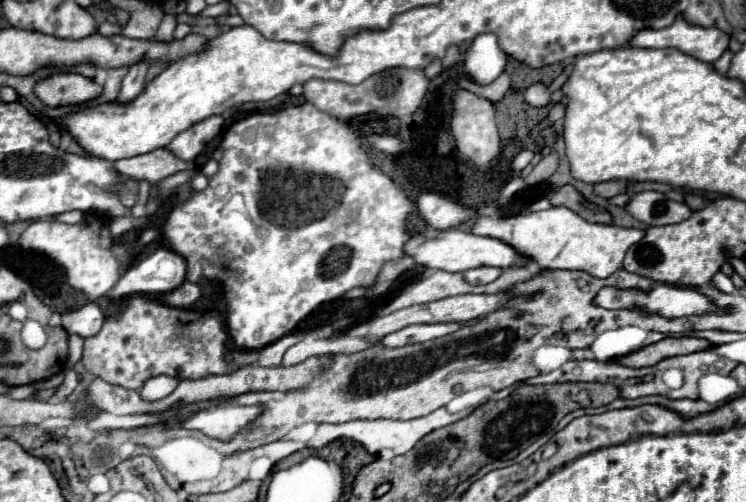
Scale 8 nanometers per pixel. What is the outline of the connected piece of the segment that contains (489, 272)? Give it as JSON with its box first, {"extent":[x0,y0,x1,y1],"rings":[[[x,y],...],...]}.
{"extent":[464,266,502,284],"rings":[[[480,266],[480,268],[466,270],[466,272],[464,272],[464,278],[466,278],[470,284],[488,284],[488,282],[494,282],[500,274],[502,274],[500,268]]]}

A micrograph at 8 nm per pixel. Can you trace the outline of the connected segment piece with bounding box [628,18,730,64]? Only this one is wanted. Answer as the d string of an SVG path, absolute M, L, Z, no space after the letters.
M684 18L662 30L640 30L634 38L628 40L630 48L676 48L682 54L688 54L700 62L716 62L722 52L728 48L728 34L718 28L692 26Z

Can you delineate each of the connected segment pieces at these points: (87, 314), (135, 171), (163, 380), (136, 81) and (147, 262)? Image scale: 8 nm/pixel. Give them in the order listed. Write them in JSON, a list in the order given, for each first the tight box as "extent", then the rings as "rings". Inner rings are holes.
[{"extent":[62,302,105,338],"rings":[[[90,302],[90,304],[82,306],[80,310],[62,314],[62,326],[70,334],[78,334],[82,338],[88,338],[88,336],[100,332],[104,319],[105,316],[100,306],[96,302]]]},{"extent":[114,150,188,184],"rings":[[[154,150],[152,154],[142,154],[136,158],[116,160],[114,168],[128,178],[134,180],[148,180],[150,184],[156,184],[180,170],[188,168],[188,162],[176,158],[170,150]]]},{"extent":[140,376,178,400],"rings":[[[154,376],[144,384],[140,394],[142,394],[144,400],[160,400],[160,398],[168,396],[174,390],[176,382],[178,380],[170,378],[170,376]]]},{"extent":[116,62,148,104],"rings":[[[140,62],[140,64],[130,66],[130,70],[128,70],[124,82],[122,82],[122,90],[120,90],[118,98],[116,98],[116,102],[128,104],[128,102],[132,102],[144,90],[146,70],[148,70],[148,64],[146,62]]]},{"extent":[110,246,186,298],"rings":[[[162,246],[126,270],[112,288],[110,298],[122,298],[126,294],[168,294],[182,286],[184,278],[186,264],[182,276],[182,256],[168,246]]]}]

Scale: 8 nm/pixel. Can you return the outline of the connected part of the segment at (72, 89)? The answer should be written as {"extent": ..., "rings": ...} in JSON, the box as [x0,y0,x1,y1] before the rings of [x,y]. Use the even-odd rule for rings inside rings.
{"extent":[36,74,102,108],"rings":[[[54,74],[36,84],[36,96],[52,108],[76,106],[102,94],[102,86],[80,74]]]}

